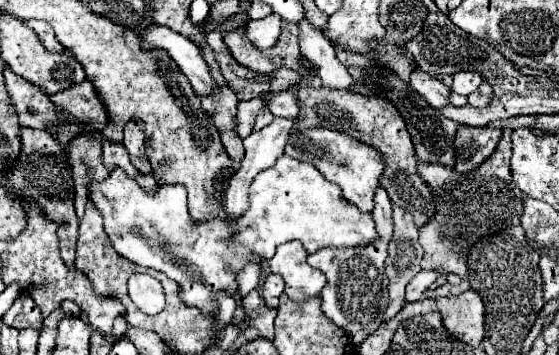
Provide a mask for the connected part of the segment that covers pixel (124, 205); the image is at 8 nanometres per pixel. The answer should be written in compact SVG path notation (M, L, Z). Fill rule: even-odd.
M283 154L271 168L261 170L253 180L253 190L249 192L251 208L245 212L235 226L225 222L225 216L213 218L209 222L195 222L187 212L187 194L179 186L161 186L155 194L155 214L153 214L153 198L143 194L139 184L131 180L121 168L115 168L103 182L93 182L89 186L91 202L105 216L105 228L115 244L115 250L121 252L127 260L137 262L145 268L155 268L165 272L167 278L175 280L181 286L181 300L189 306L197 306L203 312L215 314L215 292L227 290L235 294L235 270L243 266L243 260L251 260L251 256L259 256L261 260L269 260L275 248L289 240L301 240L307 252L317 252L321 248L341 248L341 246L367 246L379 238L375 230L375 222L371 212L363 214L357 206L349 204L341 196L341 188L329 182L317 168L311 164L299 162L295 158L287 158ZM231 264L233 272L227 272L223 266Z

